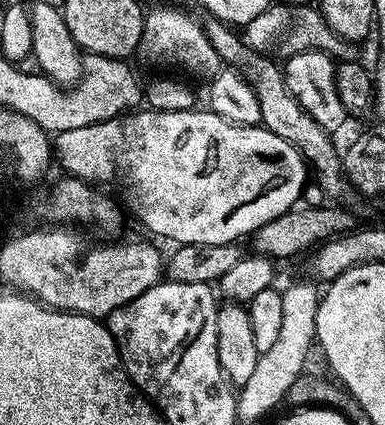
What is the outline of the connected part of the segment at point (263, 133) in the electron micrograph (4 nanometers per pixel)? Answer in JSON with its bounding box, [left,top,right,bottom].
[52,110,308,245]

